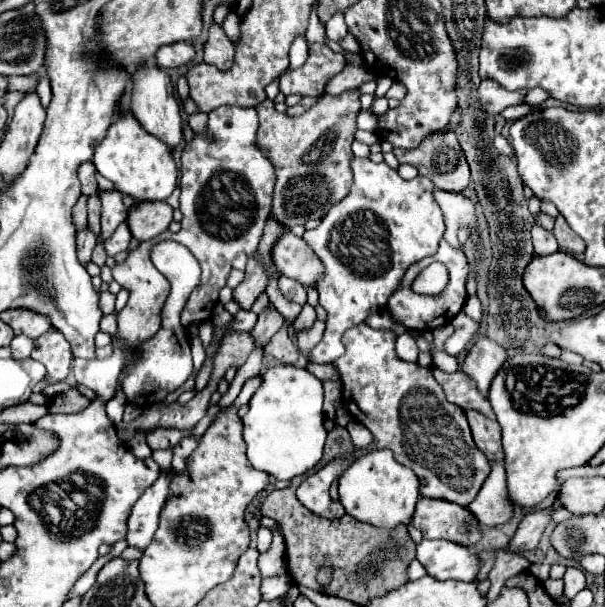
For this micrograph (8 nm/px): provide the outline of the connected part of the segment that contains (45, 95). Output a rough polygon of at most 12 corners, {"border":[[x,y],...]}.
{"border":[[40,80],[36,92],[46,110],[52,98],[50,81]]}

